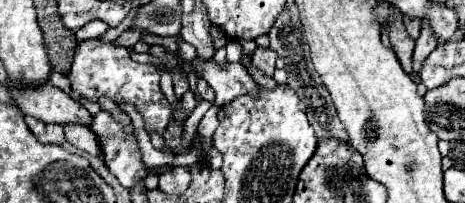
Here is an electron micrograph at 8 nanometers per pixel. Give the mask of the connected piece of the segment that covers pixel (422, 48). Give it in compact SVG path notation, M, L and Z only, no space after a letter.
M424 25L422 31L420 31L420 37L416 39L416 47L414 47L414 55L412 55L412 69L414 69L414 73L420 71L424 59L436 49L436 45L438 45L438 41L430 33L428 25Z

